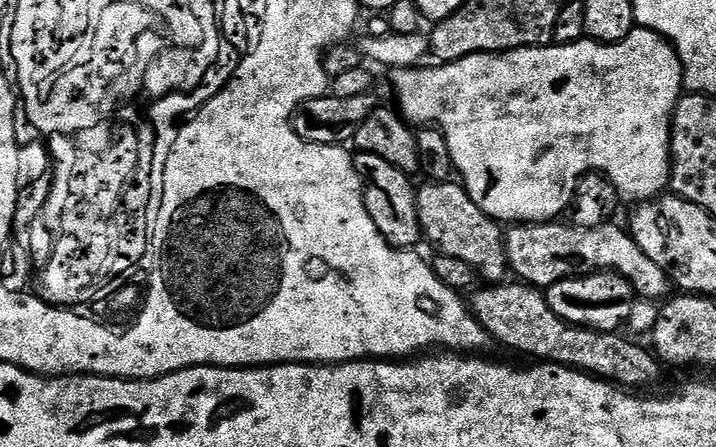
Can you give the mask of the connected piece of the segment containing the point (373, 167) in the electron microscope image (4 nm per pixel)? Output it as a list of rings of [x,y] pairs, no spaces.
[[[356,152],[354,156],[356,172],[364,183],[364,201],[370,218],[393,248],[412,250],[422,240],[422,229],[418,218],[417,185],[412,185],[413,177],[407,172],[398,170],[398,166],[390,166],[386,158],[378,158],[378,154]]]

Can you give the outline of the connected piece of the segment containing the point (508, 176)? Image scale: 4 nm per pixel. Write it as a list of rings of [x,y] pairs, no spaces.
[[[635,27],[632,33],[629,34],[624,40],[619,40],[616,44],[600,44],[598,41],[585,38],[574,42],[573,44],[557,44],[555,42],[547,46],[537,46],[534,48],[515,48],[512,52],[479,52],[473,56],[467,56],[461,60],[448,60],[447,62],[436,62],[433,68],[424,68],[425,66],[417,66],[415,68],[397,68],[391,73],[392,76],[392,88],[396,91],[396,100],[398,105],[398,111],[409,124],[413,126],[431,126],[433,128],[439,128],[444,133],[446,142],[450,146],[450,156],[454,158],[454,166],[458,173],[459,179],[462,181],[464,188],[470,194],[470,198],[474,198],[476,205],[482,209],[488,216],[492,217],[497,222],[505,222],[509,225],[515,226],[517,224],[542,224],[545,222],[555,221],[557,218],[569,211],[572,203],[572,197],[576,195],[576,186],[580,182],[582,176],[589,174],[599,174],[606,176],[608,181],[613,184],[615,188],[620,191],[621,197],[625,201],[636,200],[635,202],[647,202],[649,200],[655,200],[669,187],[672,178],[672,115],[676,113],[676,107],[680,101],[682,93],[685,91],[684,87],[684,67],[682,62],[678,58],[676,49],[664,39],[663,36],[659,36],[654,30],[649,28]]]

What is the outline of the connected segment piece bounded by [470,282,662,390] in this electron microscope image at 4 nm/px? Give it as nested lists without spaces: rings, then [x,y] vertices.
[[[523,282],[508,283],[484,286],[481,292],[471,293],[472,300],[470,296],[472,317],[493,341],[498,340],[524,356],[536,356],[532,358],[537,361],[586,372],[625,390],[644,390],[640,388],[652,388],[659,382],[661,361],[645,345],[644,349],[620,332],[596,332],[567,324],[550,310],[550,302],[541,289]]]

